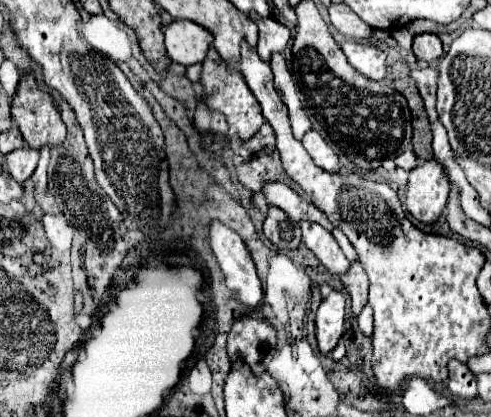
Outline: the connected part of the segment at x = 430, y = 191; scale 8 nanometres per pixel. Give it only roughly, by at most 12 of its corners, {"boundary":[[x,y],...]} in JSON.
{"boundary":[[429,159],[409,173],[407,209],[437,221],[449,197],[443,167]]}

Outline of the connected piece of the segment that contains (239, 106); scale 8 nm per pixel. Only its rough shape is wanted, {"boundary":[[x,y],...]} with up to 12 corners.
{"boundary":[[209,47],[203,101],[241,141],[265,123],[239,71]]}

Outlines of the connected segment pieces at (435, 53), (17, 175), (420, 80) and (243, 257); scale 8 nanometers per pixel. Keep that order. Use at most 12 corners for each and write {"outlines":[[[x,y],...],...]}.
{"outlines":[[[431,33],[415,35],[413,53],[425,63],[443,55],[441,39]],[[29,147],[11,151],[7,171],[25,183],[37,167],[39,151]],[[431,65],[411,69],[425,101],[429,121],[437,121],[435,91],[439,71]],[[211,221],[209,243],[241,305],[263,299],[255,263],[237,231]]]}

